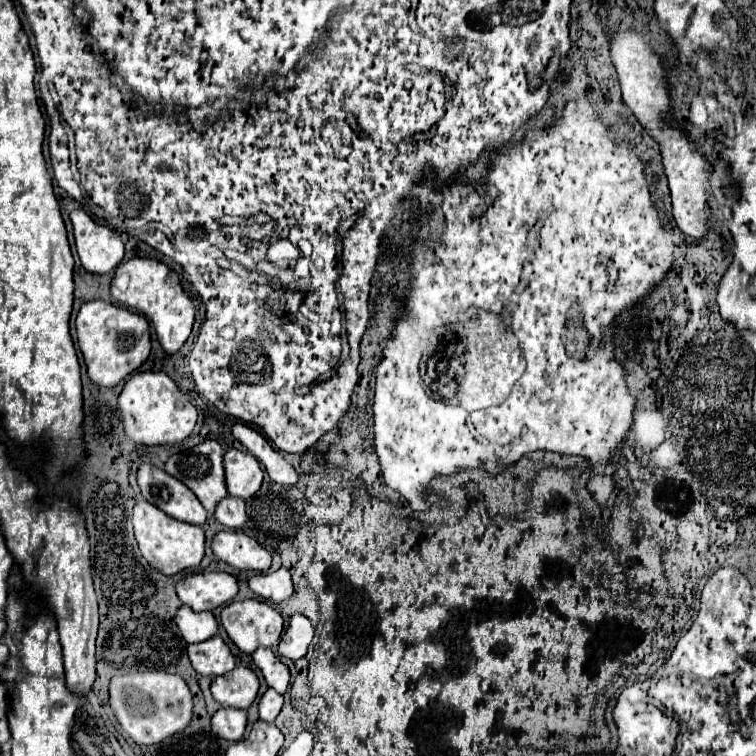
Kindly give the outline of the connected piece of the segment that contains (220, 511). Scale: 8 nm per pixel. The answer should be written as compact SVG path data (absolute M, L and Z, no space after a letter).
M227 495L225 499L221 499L221 501L217 503L213 515L215 515L215 519L217 519L219 523L223 523L225 527L237 529L237 527L241 527L241 525L245 523L245 519L247 519L245 501L239 499L239 497L229 497L229 495Z

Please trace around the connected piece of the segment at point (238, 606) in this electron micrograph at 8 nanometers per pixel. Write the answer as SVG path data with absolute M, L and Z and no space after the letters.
M257 599L229 603L221 611L221 623L243 653L253 653L259 645L275 645L283 629L279 611Z

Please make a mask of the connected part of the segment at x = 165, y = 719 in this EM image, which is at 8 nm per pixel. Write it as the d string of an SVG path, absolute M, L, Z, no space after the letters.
M137 671L111 679L109 705L121 727L139 745L153 745L181 731L191 721L191 693L179 675L165 671Z

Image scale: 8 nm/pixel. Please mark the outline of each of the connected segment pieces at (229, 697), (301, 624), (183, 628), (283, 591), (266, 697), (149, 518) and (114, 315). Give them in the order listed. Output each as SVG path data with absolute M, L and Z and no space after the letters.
M235 667L233 671L219 675L211 683L213 699L221 703L221 707L247 709L259 691L257 675L247 667Z
M293 615L287 633L279 641L279 647L277 647L279 655L287 657L291 661L301 659L309 649L313 633L315 633L315 629L313 629L313 625L311 625L311 621L307 617Z
M181 607L175 615L175 623L187 643L199 643L217 635L217 619L211 611L193 611L189 607Z
M279 567L273 573L257 573L249 579L249 589L273 603L281 603L283 599L291 597L293 593L293 583L291 583L291 575L285 567Z
M269 687L259 701L259 719L273 723L275 717L279 715L281 707L283 707L283 695L279 695L275 689Z
M145 499L137 501L133 507L133 529L135 539L139 545L139 551L149 561L151 567L161 571L163 575L175 575L183 569L195 569L199 567L203 555L205 555L205 533L203 527L177 521L169 517L167 513L159 511L155 505L147 503Z
M101 299L87 301L79 309L75 327L77 327L77 341L85 357L89 379L97 385L105 385L105 387L117 385L129 373L139 369L151 353L151 335L149 335L147 319L125 307L117 307Z

